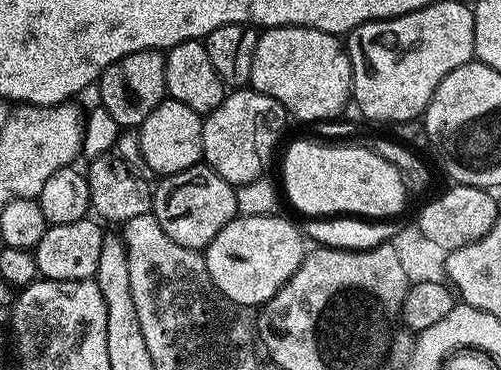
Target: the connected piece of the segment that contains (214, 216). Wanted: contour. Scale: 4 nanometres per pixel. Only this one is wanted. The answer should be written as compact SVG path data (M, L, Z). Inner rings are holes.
M189 167L180 173L159 178L157 182L158 187L156 183L152 191L152 213L160 229L164 229L164 233L168 233L176 245L202 251L214 240L216 233L220 233L220 229L224 229L224 225L238 215L235 188L210 167Z

